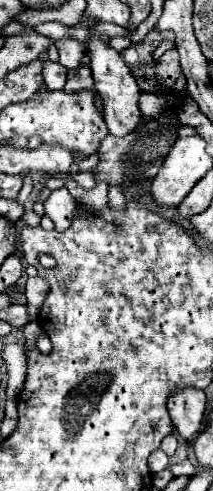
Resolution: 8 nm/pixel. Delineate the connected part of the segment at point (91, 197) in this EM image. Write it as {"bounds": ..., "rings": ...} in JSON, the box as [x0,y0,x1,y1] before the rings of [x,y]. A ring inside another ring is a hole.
{"bounds":[46,172,107,211],"rings":[[[48,172],[46,174],[50,177],[65,181],[65,187],[69,189],[69,193],[73,195],[75,201],[79,201],[83,205],[89,205],[89,207],[93,207],[97,211],[101,211],[101,209],[107,207],[107,183],[97,183],[93,189],[87,191],[87,189],[79,187],[67,173]]]}

